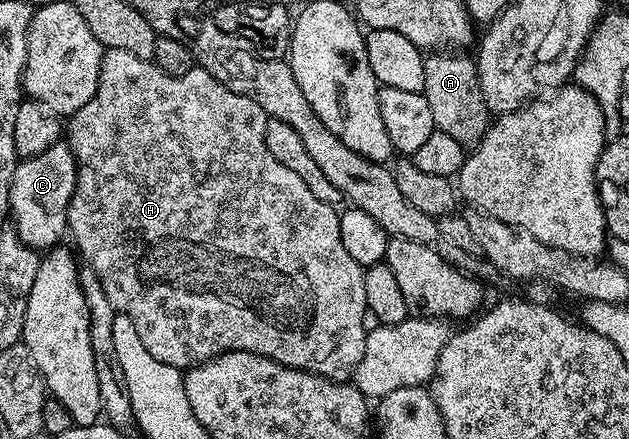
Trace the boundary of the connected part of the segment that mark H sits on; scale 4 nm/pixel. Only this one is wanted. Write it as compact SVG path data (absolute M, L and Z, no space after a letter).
M106 48L97 93L93 93L89 105L77 109L77 113L70 116L65 127L65 142L77 167L77 181L67 210L67 230L70 238L75 238L74 246L82 262L91 267L100 279L115 312L133 321L133 329L137 329L141 345L145 345L157 361L186 369L196 363L206 363L227 351L248 351L269 357L286 367L326 379L347 381L352 378L355 366L365 353L367 331L362 325L362 317L367 310L365 268L349 257L345 244L341 242L340 212L332 204L321 201L321 197L313 197L309 185L269 153L269 145L265 145L268 118L251 96L229 89L205 70L193 69L184 75L167 75L152 60L133 57L133 53L125 53L125 49Z

